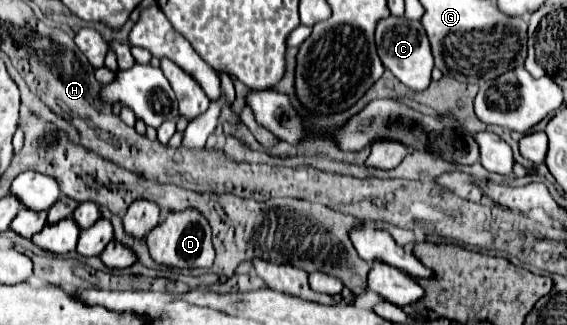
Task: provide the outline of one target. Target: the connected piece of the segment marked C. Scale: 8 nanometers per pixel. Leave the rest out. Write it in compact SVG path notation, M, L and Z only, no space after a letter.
M389 16L377 24L375 40L377 40L377 52L379 52L383 66L387 70L391 70L397 80L401 80L411 90L425 90L431 84L431 72L433 72L435 64L433 64L429 38L427 38L421 22Z

